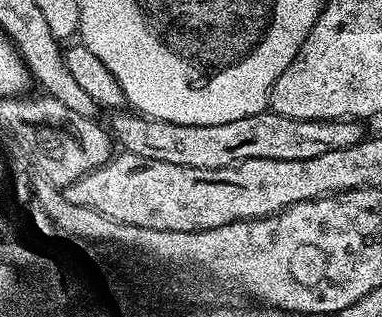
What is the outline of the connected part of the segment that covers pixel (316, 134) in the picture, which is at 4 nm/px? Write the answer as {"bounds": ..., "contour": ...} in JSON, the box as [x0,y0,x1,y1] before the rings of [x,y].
{"bounds":[110,110,366,170],"contour":[[[116,110],[111,116],[110,135],[123,151],[138,154],[147,160],[170,162],[174,166],[190,166],[198,170],[230,168],[233,164],[254,158],[274,158],[282,162],[318,158],[318,154],[326,154],[326,150],[354,146],[366,136],[360,125],[363,123],[356,118],[295,120],[271,110],[250,114],[250,118],[238,118],[234,122],[222,122],[218,126],[175,124],[142,116],[135,110]]]}

